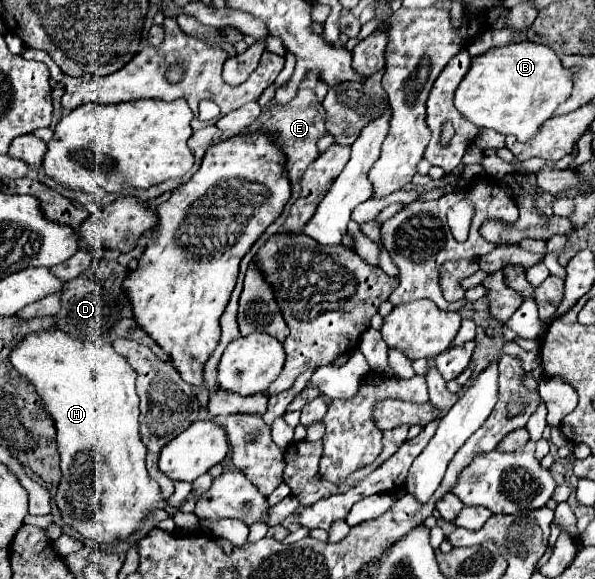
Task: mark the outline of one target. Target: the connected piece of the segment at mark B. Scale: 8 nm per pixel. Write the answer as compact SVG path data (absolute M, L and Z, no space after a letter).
M524 40L500 48L490 48L486 54L472 58L472 66L456 90L454 106L478 128L492 128L504 136L512 134L520 142L526 142L534 138L534 134L538 134L542 124L550 120L554 116L554 110L572 94L576 72L578 70L564 68L558 54L546 44L534 44L530 40Z

